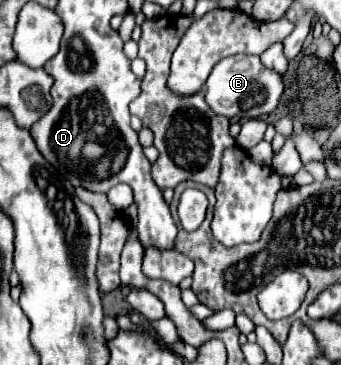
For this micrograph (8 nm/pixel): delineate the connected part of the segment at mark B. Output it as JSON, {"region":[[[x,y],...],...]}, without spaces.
{"region":[[[230,55],[222,59],[220,63],[216,63],[204,85],[206,103],[210,105],[210,109],[216,115],[224,115],[228,119],[236,115],[242,119],[252,119],[272,113],[280,101],[282,91],[284,91],[282,77],[276,71],[266,69],[260,63],[260,57],[256,55]]]}

